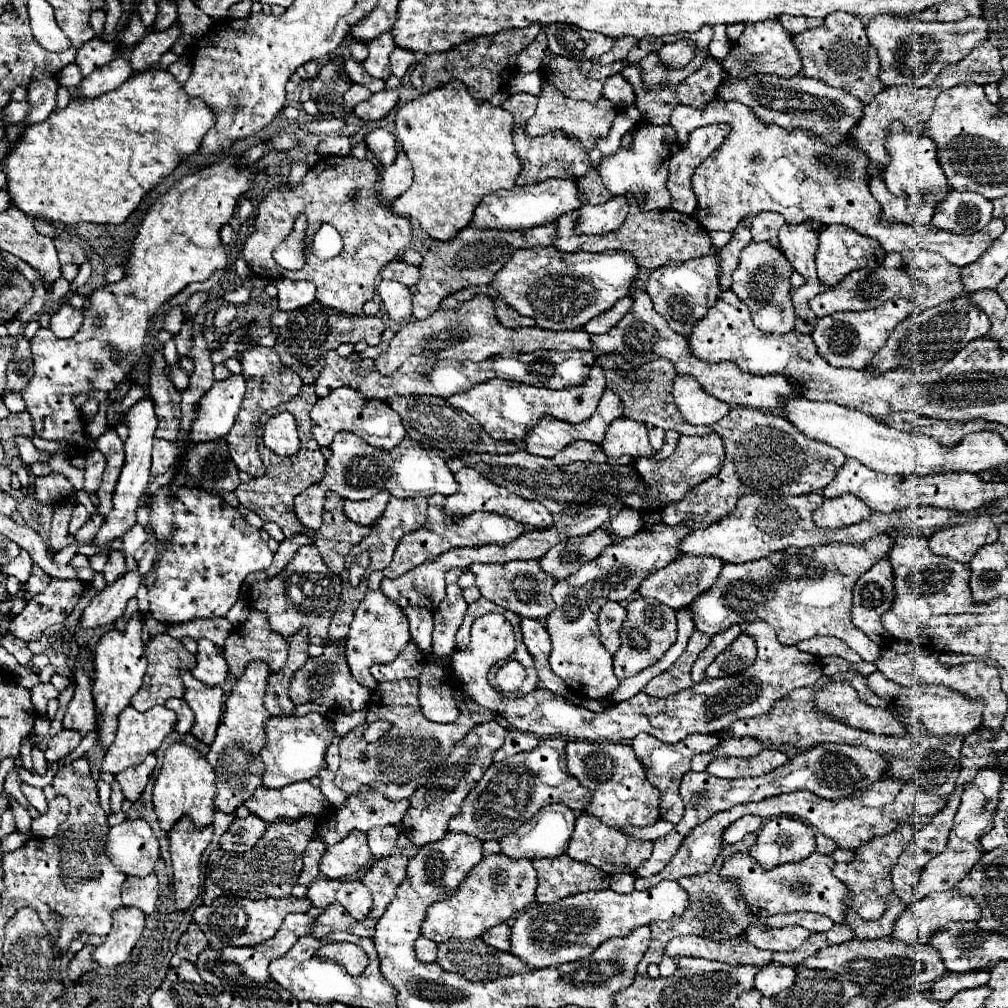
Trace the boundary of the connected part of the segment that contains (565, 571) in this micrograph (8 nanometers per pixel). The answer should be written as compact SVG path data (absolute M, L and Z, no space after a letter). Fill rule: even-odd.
M597 528L585 538L569 538L567 542L555 544L539 560L539 566L545 574L553 576L555 580L563 580L575 574L581 564L595 560L609 544L613 544L611 534L603 528Z

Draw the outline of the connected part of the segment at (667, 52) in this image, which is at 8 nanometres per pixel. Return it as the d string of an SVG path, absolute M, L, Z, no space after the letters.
M679 40L675 44L663 44L663 48L659 50L659 56L663 62L667 62L669 68L681 68L693 58L693 50L695 46L691 42Z

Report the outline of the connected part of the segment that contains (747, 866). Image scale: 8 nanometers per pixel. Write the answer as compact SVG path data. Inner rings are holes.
M819 852L809 854L803 862L783 864L773 870L763 870L751 854L731 854L723 860L719 874L729 882L737 882L743 902L747 902L751 912L759 914L759 918L787 912L815 912L833 922L843 922L847 914L847 884L833 876L833 866L835 860Z

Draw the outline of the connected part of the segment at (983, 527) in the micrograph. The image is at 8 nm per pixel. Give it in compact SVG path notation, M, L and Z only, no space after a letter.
M975 514L965 524L951 524L935 530L929 536L929 548L933 554L955 558L957 562L969 562L983 544L991 544L997 538L997 526L991 516Z

